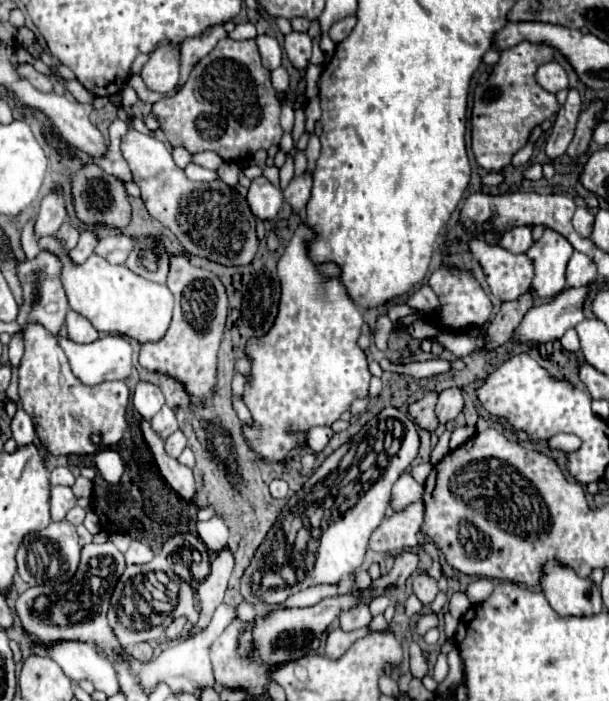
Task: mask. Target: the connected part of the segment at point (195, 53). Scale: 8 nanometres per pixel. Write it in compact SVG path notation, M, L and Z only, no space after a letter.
M214 25L210 29L206 29L202 35L198 37L192 37L192 39L186 39L182 45L180 45L180 81L178 85L182 87L192 71L192 67L202 59L206 57L220 39L226 39L228 33L224 31L222 25Z

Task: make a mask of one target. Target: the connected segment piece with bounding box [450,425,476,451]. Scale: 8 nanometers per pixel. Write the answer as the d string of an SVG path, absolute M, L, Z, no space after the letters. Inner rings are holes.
M466 425L466 427L458 427L458 429L454 429L454 431L452 431L452 437L450 437L450 449L454 451L456 447L464 445L474 433L476 433L476 427L472 427L472 425Z

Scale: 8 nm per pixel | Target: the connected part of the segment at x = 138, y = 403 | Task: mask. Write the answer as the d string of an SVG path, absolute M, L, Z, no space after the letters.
M138 383L136 391L134 391L134 409L140 413L142 419L150 421L164 405L164 395L162 391L152 385L152 383Z

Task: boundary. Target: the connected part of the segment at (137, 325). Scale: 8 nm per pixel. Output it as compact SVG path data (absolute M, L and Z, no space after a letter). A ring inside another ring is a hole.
M44 237L38 241L40 249L52 251L64 259L62 283L70 301L70 307L84 315L100 333L118 333L130 339L136 339L140 345L148 341L160 341L168 331L172 319L174 297L166 285L148 281L132 273L126 265L110 265L98 255L92 255L92 261L82 265L72 265L66 259L66 249L56 237Z

